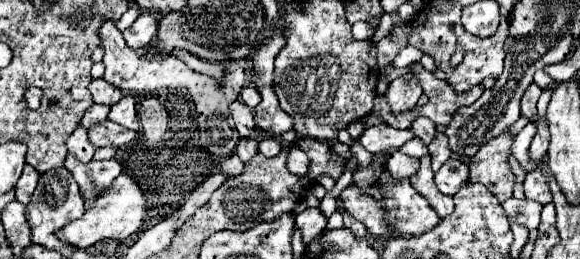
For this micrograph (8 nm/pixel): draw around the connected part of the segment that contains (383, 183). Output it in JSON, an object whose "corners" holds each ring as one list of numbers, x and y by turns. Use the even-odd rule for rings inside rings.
{"corners":[[378,154,378,156,374,156,374,162,372,162,368,168,364,168,364,170,362,170,362,168,356,168,356,170,354,170,352,182,354,182,356,186,360,186,362,192,374,196,374,198,382,204,382,208,386,208,386,212,388,212,388,218,386,218,386,220,390,222,390,226,392,226,398,234,420,236,420,234,432,230,432,228,440,222,438,214,434,214,434,208,428,206,426,198,422,198,422,196,412,188,412,184,410,184,408,180,394,180,384,168,386,168,386,166,384,166,384,160,382,160,380,154]]}

